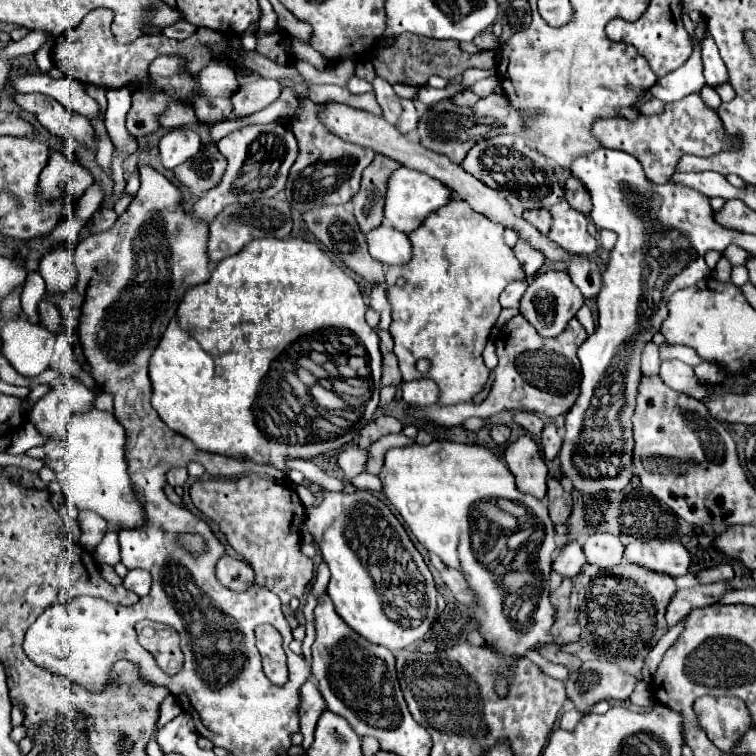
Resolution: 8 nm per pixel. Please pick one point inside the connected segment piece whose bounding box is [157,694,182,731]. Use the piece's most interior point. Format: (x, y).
(170, 708)

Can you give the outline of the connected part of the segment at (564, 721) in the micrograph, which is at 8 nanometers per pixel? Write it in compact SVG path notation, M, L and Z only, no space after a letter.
M570 710L570 712L564 712L562 718L560 718L560 728L562 730L572 730L580 720L580 714L576 710Z

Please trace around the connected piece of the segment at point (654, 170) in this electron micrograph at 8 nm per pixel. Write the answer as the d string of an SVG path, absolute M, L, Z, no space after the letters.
M690 94L678 102L666 104L664 112L658 116L640 114L636 120L626 118L596 120L590 132L604 148L624 150L632 154L642 164L648 180L656 184L666 184L668 176L672 176L672 168L676 168L678 160L685 154L712 156L732 146L740 148L740 139L726 134L716 110L708 108L698 94Z

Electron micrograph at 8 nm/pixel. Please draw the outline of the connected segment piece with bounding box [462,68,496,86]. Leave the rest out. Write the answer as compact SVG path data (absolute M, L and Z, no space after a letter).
M470 68L468 72L464 72L464 74L462 74L462 84L470 86L470 84L474 84L476 80L490 78L490 76L496 76L496 70L480 70L480 68Z

